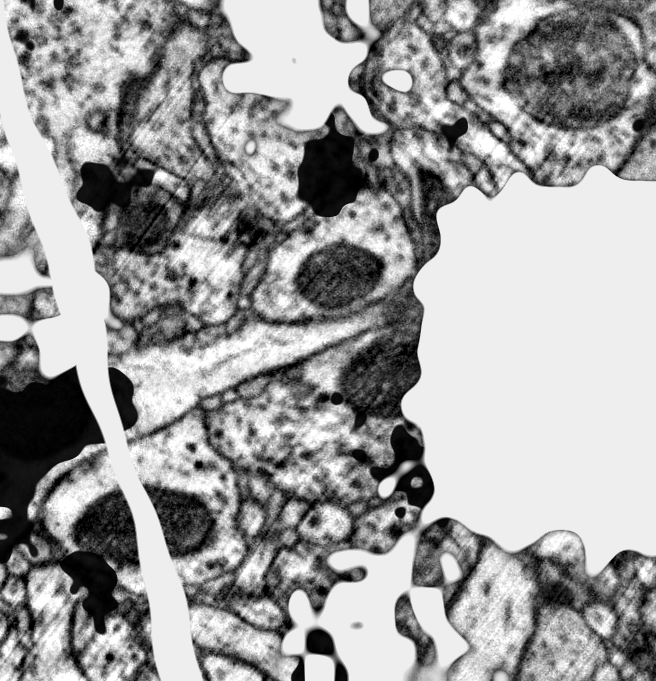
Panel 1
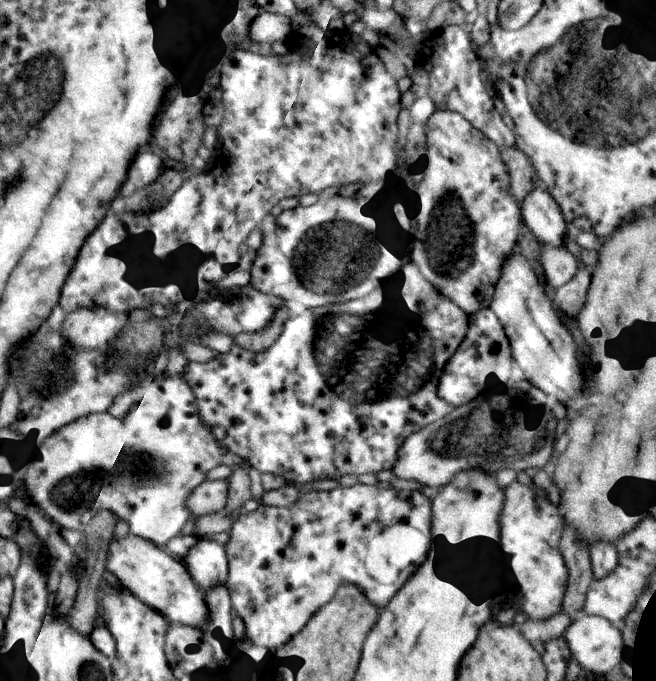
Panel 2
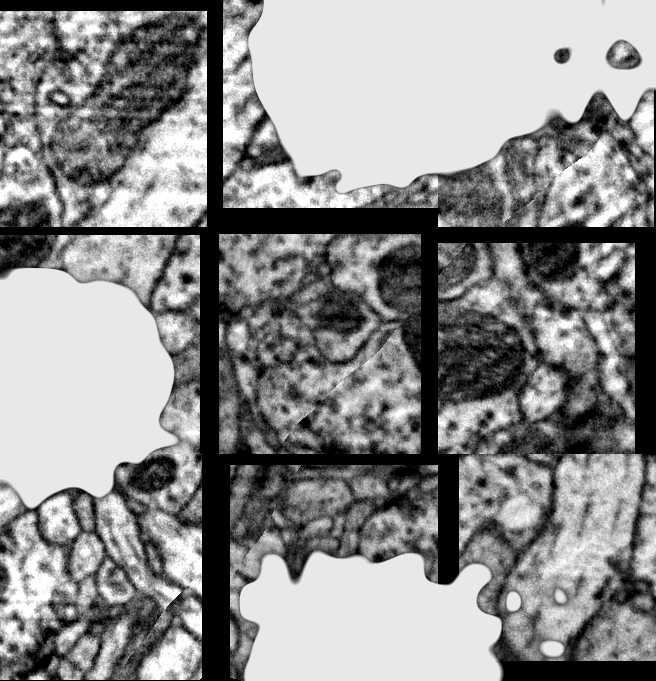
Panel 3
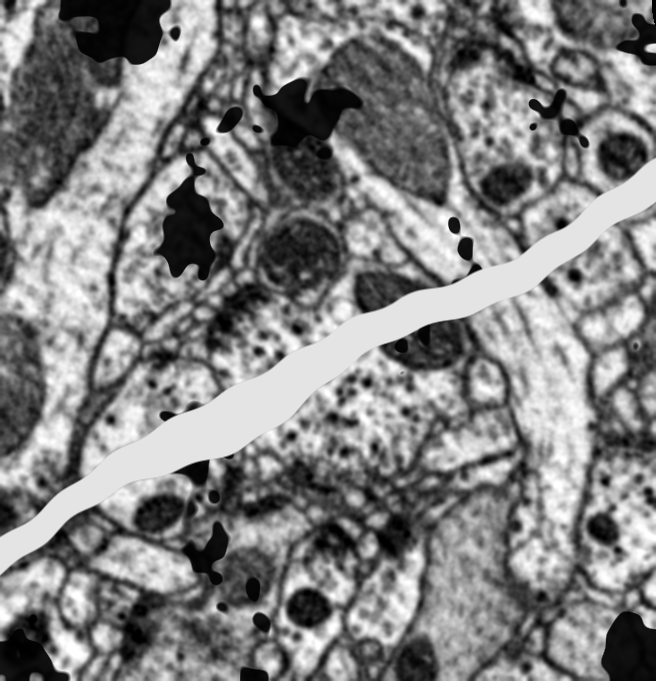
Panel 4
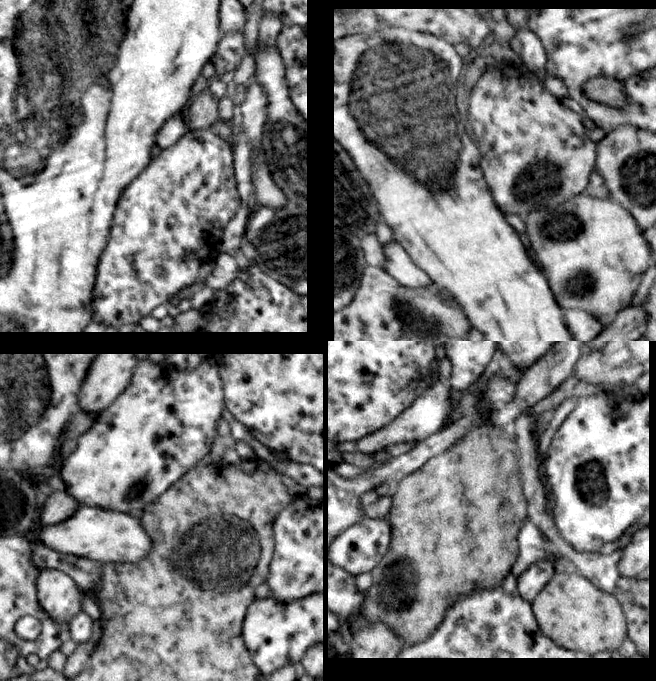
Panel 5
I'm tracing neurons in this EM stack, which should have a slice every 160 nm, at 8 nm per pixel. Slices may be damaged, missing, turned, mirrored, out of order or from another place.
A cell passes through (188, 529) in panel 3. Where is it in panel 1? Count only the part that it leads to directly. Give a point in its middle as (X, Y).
(222, 632)

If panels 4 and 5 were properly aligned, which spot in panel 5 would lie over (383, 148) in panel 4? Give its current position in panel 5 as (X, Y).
(402, 156)

